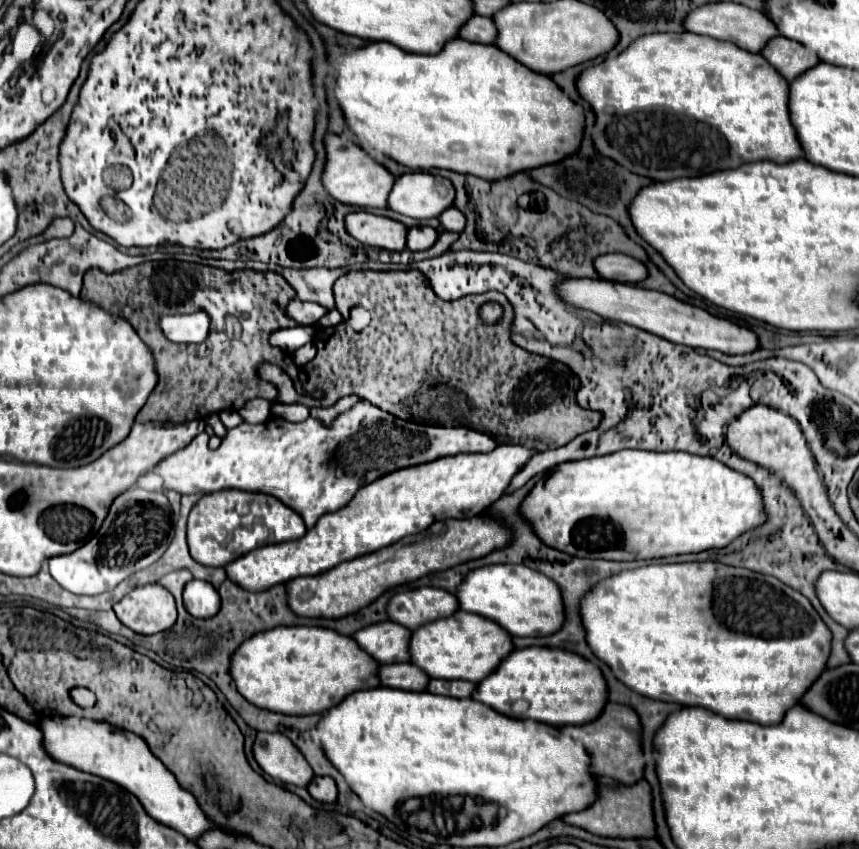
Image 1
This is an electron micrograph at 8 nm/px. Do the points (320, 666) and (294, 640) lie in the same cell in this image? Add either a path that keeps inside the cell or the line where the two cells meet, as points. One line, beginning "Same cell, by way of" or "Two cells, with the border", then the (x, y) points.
Same cell, by way of (312, 669), (312, 662)

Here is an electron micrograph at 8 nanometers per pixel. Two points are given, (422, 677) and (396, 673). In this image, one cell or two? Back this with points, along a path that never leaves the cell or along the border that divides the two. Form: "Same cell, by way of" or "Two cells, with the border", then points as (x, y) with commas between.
Same cell, by way of (412, 673)

